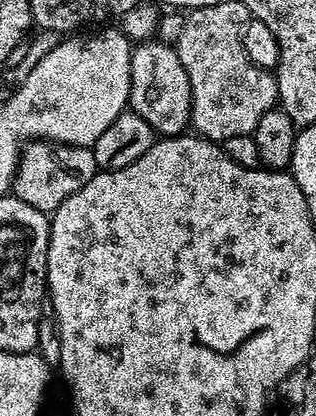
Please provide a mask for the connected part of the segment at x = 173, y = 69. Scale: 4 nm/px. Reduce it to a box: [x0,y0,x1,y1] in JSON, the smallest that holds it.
[129,37,191,136]

